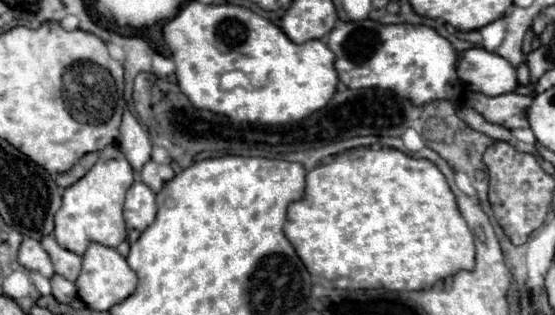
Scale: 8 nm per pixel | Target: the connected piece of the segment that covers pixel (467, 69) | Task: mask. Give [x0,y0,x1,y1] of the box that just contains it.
[457,47,517,95]

